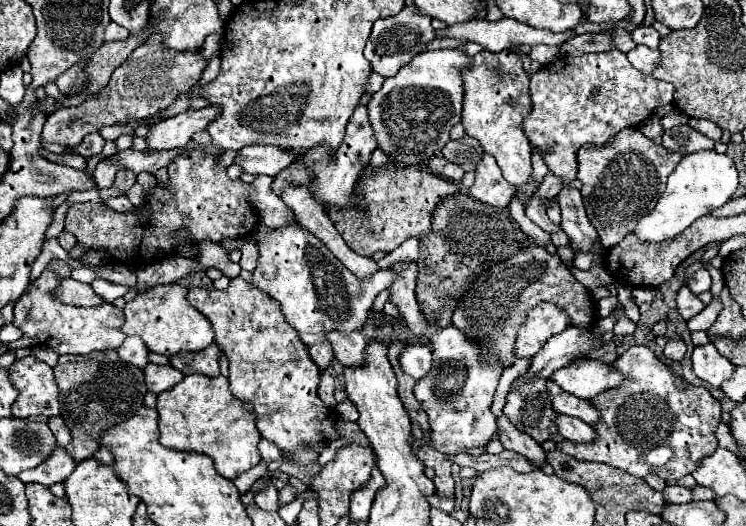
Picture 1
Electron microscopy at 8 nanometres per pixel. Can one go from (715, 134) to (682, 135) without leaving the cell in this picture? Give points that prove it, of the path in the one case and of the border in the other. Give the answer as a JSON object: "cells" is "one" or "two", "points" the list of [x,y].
{"cells":"two","points":[[688,124],[694,130],[705,134],[716,142]]}

